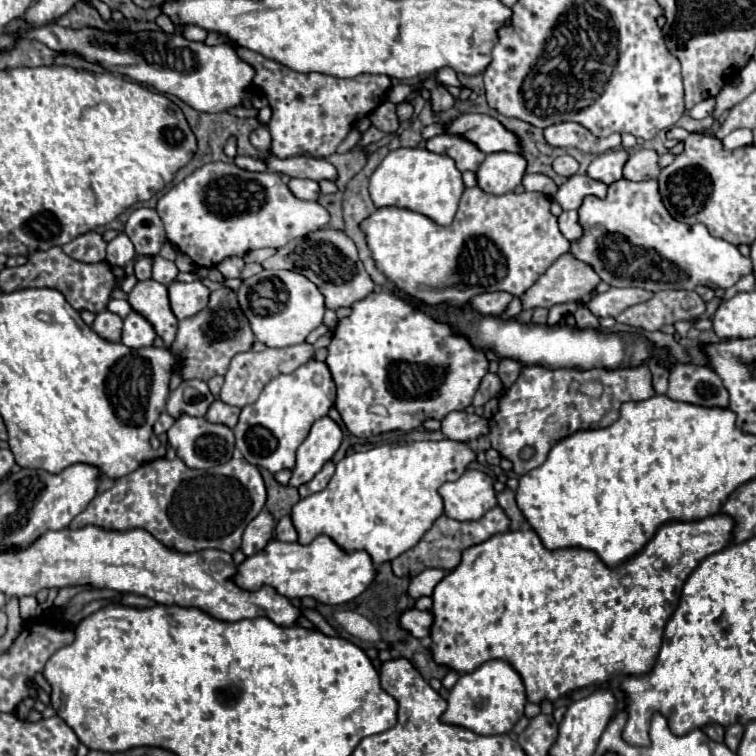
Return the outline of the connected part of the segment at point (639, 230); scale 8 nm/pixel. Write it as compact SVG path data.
M620 179L608 185L608 195L604 199L594 195L584 197L578 209L578 223L582 227L582 235L570 243L570 255L592 267L598 273L598 277L610 287L640 287L646 291L662 291L662 289L694 289L698 285L706 285L710 289L718 287L728 289L742 275L752 273L752 261L746 259L738 251L738 247L726 243L724 239L712 237L702 223L688 225L676 221L662 203L656 179L644 181Z

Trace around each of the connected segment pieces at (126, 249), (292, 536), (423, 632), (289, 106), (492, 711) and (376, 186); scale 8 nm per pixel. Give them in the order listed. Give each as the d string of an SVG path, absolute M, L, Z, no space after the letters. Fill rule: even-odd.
M120 233L114 241L108 243L108 255L106 255L106 263L108 265L120 265L124 267L126 263L130 263L132 259L136 257L136 251L134 251L134 245L132 241L128 239L126 233Z
M282 517L276 525L276 539L278 541L296 541L296 537L298 535L296 535L296 529L294 529L290 517Z
M408 609L400 617L400 627L408 633L412 633L416 639L422 639L430 633L432 627L432 613L430 611L418 611L418 609Z
M234 47L236 53L256 69L254 87L264 91L272 107L272 119L268 123L272 135L270 151L276 157L294 157L294 155L312 155L328 157L336 153L340 141L350 131L352 123L374 111L390 89L390 77L386 75L358 75L352 79L338 79L324 73L296 73L284 67L278 61L266 59L260 53L254 53L244 47Z
M494 659L472 673L460 675L458 683L448 695L448 709L444 711L442 721L450 725L460 725L478 735L510 733L516 721L524 715L524 705L526 695L520 675L506 661Z
M394 149L390 151L378 169L370 177L370 197L380 207L402 207L422 213L438 225L450 225L454 221L460 197L464 191L462 175L454 161L446 155L436 155L428 149Z

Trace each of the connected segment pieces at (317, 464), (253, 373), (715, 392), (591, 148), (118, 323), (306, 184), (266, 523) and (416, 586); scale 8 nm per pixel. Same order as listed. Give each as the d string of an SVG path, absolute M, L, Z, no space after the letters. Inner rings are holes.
M330 417L318 419L312 425L304 443L296 451L296 467L292 469L288 485L300 487L308 483L322 469L322 465L332 459L340 443L342 443L342 429Z
M300 343L300 345L292 345L292 347L284 347L284 349L264 349L262 353L238 353L232 363L230 369L224 377L224 385L220 391L220 399L228 405L236 405L236 407L246 407L250 403L254 403L258 399L258 395L262 393L262 389L268 385L270 379L278 377L280 373L292 373L294 369L298 369L302 363L306 363L308 359L312 359L314 355L314 347L308 343Z
M674 365L670 369L670 387L666 395L674 401L684 401L700 407L726 409L730 405L728 391L722 385L720 377L712 369L698 365Z
M572 121L546 127L544 137L554 147L576 147L584 153L596 153L596 155L606 153L606 151L616 149L616 147L622 145L622 137L618 133L600 139L600 137L592 135L580 123L572 123Z
M102 311L102 313L96 315L96 321L92 323L92 329L94 329L100 337L118 343L118 341L120 341L120 333L122 333L122 319L120 319L116 313Z
M290 179L288 189L302 201L316 201L320 195L320 187L312 179Z
M262 509L244 529L242 535L242 551L244 555L252 555L266 547L266 543L272 539L274 531L274 517L268 509Z
M426 569L420 575L416 575L408 585L408 595L412 599L418 599L422 595L432 595L434 585L444 577L442 569Z

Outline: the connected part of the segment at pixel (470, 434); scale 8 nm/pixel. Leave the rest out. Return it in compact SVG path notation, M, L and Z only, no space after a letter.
M452 411L442 419L442 433L452 441L476 441L480 435L488 433L488 421L464 411Z

